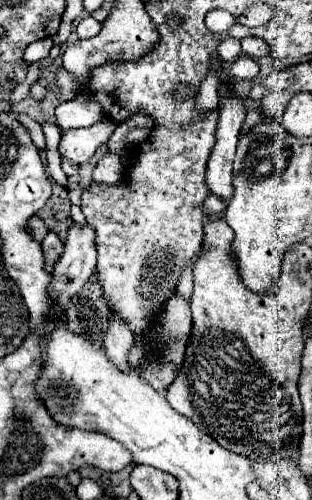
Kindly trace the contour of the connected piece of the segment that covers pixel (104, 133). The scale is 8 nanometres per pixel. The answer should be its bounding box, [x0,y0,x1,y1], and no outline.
[58,119,118,165]

